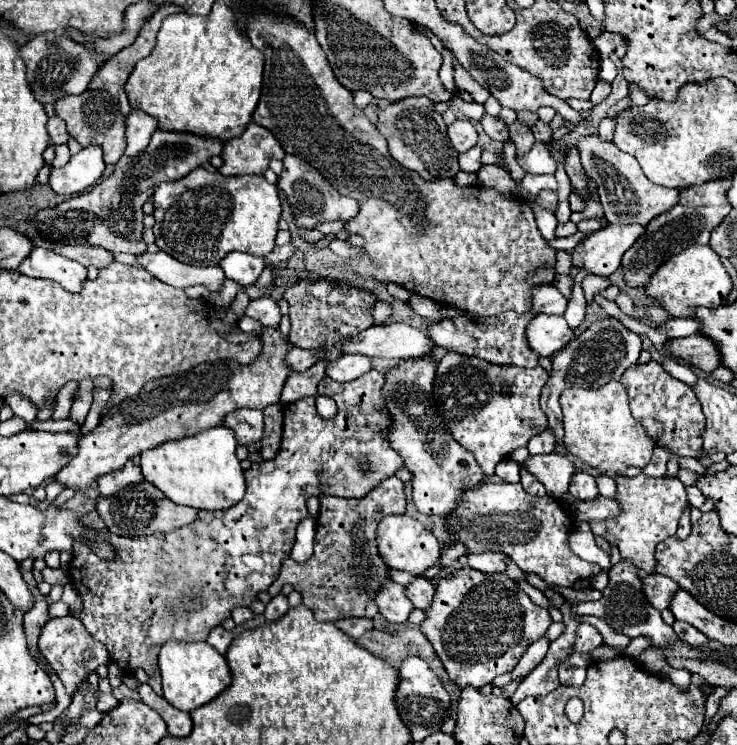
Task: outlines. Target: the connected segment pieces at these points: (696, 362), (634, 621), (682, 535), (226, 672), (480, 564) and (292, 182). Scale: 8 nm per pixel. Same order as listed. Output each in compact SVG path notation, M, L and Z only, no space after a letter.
M693 334L687 338L673 338L669 342L669 352L673 358L679 358L685 364L699 368L703 372L713 372L721 364L717 346L701 334Z
M623 560L619 564L615 564L615 566L611 566L609 584L603 590L601 600L597 600L597 602L581 602L581 604L577 604L575 612L603 618L613 630L617 630L619 634L625 634L629 638L649 636L653 646L667 646L669 642L675 642L675 638L677 638L673 628L663 622L659 610L651 608L651 604L645 600L641 578L637 576L635 566L629 564L629 562L623 562Z
M691 505L689 508L685 509L683 512L680 521L679 521L679 528L677 528L677 540L685 540L687 536L689 536L689 532L691 532L691 521L690 521L690 512L691 512Z
M167 642L159 652L159 670L163 678L163 696L185 712L215 700L231 684L231 670L225 656L207 642Z
M483 552L483 554L469 554L469 566L479 572L505 572L507 568L507 554L503 552Z
M287 154L283 158L283 168L285 172L279 174L277 186L285 192L287 202L293 208L293 222L299 228L313 230L317 224L327 222L327 220L351 220L359 212L359 204L353 198L341 196L315 168L311 168L305 160Z

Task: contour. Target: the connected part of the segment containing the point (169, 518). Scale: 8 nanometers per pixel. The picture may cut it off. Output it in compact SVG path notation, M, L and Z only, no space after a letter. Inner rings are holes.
M145 480L141 484L133 484L133 486L119 490L115 496L99 496L95 500L95 510L99 512L101 520L109 528L109 532L119 534L119 536L127 536L127 538L151 536L157 530L159 532L173 532L179 526L191 524L197 516L195 508L173 504L171 500L167 500L163 496L161 490L157 490L153 484L147 484Z

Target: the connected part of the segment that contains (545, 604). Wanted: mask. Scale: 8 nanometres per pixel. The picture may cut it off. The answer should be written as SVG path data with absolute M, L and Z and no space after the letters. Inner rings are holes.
M518 582L517 585L521 590L528 594L531 600L538 606L542 608L551 608L551 602L545 597L544 593L540 590L532 587L527 582Z

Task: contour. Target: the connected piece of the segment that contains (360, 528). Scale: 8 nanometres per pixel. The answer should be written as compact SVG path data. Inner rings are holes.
M397 476L381 482L381 486L371 490L361 500L323 496L313 556L305 564L285 558L281 574L271 584L269 594L277 596L285 584L291 584L303 596L303 604L313 610L315 618L321 622L335 622L351 616L373 618L379 612L375 596L387 580L389 570L377 552L375 530L377 524L389 514L405 514L403 482Z

